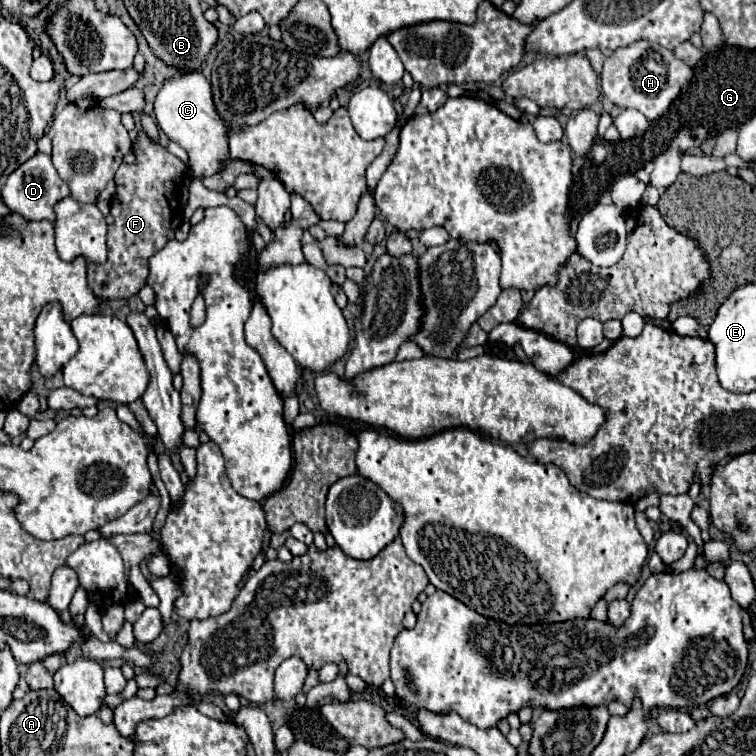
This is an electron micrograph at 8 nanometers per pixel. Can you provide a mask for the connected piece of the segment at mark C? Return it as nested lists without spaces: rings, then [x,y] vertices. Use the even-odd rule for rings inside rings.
[[[192,72],[192,74],[178,76],[174,80],[166,80],[156,96],[154,114],[156,114],[158,126],[162,128],[162,132],[172,142],[176,142],[178,146],[182,146],[186,150],[194,178],[214,176],[218,170],[228,166],[228,162],[230,162],[230,158],[228,158],[230,128],[222,120],[222,116],[216,112],[210,82],[200,72]]]

